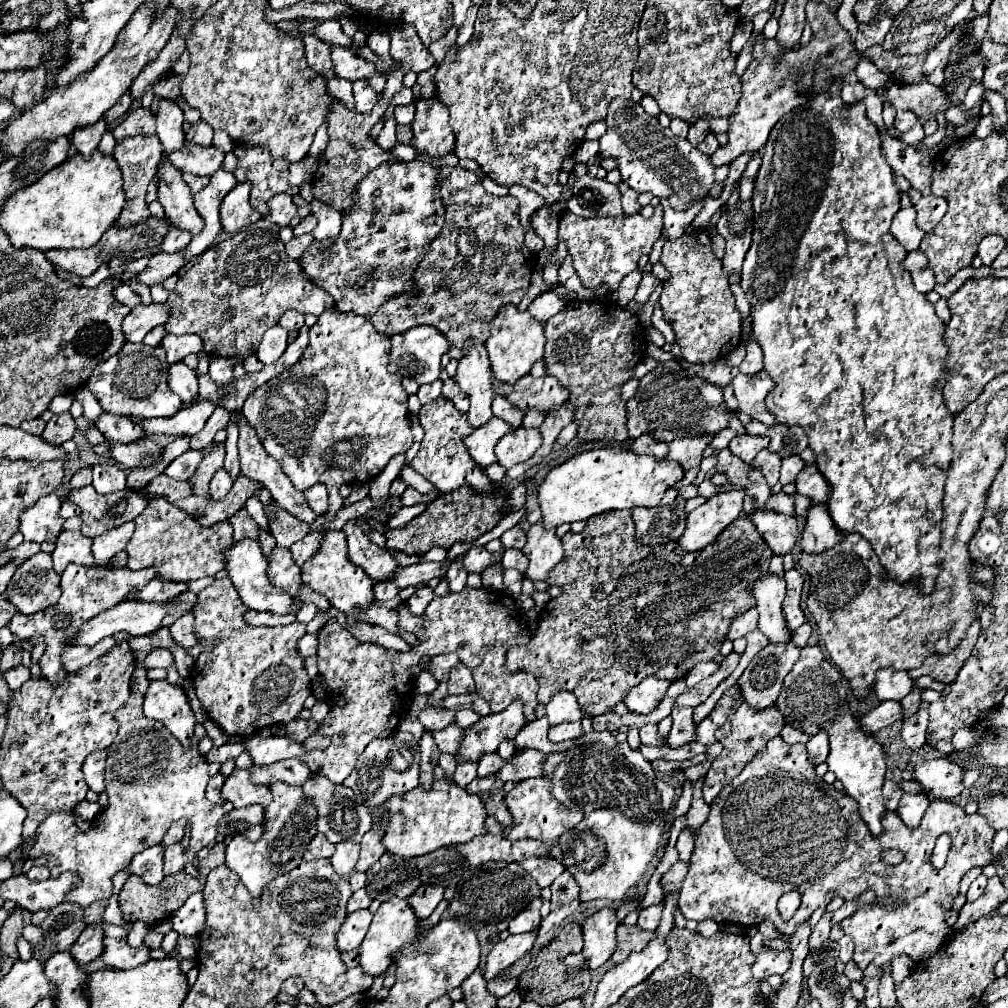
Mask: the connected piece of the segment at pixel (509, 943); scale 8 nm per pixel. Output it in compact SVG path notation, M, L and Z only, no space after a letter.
M528 932L528 934L508 936L506 940L496 942L482 968L484 980L492 980L494 976L502 974L504 968L508 968L514 960L524 956L524 952L528 952L528 948L532 948L534 938L536 938L536 932Z

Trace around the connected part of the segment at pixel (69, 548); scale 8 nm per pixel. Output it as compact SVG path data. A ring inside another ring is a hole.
M62 530L56 540L56 548L52 552L52 562L54 562L56 574L62 574L68 564L92 566L94 560L92 560L90 546L92 546L92 540L82 536L80 532Z

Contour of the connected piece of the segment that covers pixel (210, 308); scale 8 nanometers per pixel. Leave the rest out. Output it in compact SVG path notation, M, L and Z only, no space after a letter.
M262 218L260 222L238 232L236 236L232 236L224 242L212 244L200 256L198 264L194 264L190 270L186 270L186 274L180 276L178 286L172 290L172 294L170 294L172 320L168 320L168 324L164 324L166 332L198 334L204 342L204 350L210 356L224 356L224 358L232 358L234 362L240 362L246 356L256 352L264 330L278 322L280 312L296 310L300 314L320 316L324 310L334 310L332 296L328 296L328 292L324 292L322 288L312 284L312 280L308 280L308 276L300 268L300 264L296 260L288 258L278 232L280 232L278 224L272 224L270 220Z

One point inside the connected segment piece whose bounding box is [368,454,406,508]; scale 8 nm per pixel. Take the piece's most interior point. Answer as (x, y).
(379, 487)

